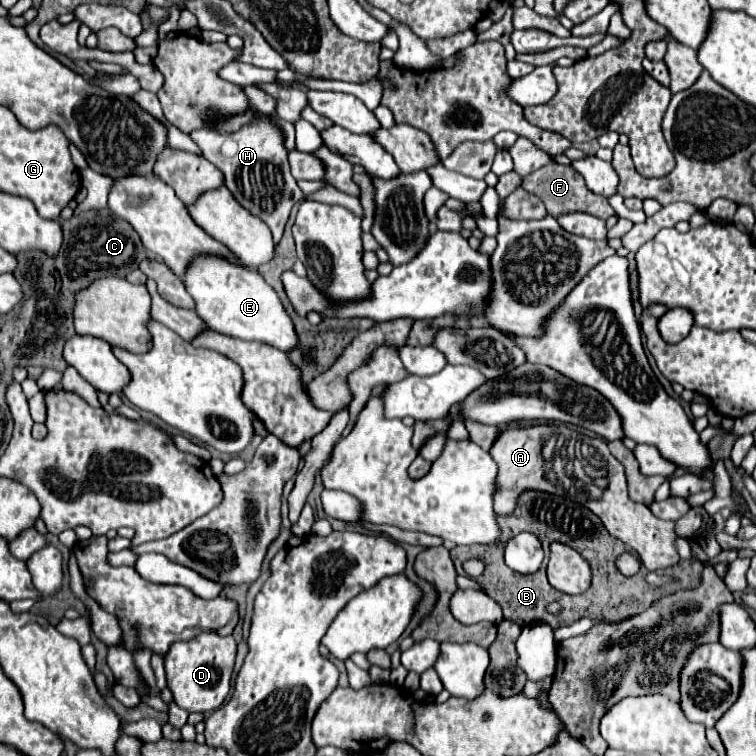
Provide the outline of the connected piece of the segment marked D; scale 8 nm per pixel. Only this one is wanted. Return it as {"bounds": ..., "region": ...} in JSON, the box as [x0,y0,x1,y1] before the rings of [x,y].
{"bounds":[164,632,236,712],"region":[[[202,632],[188,642],[174,642],[164,658],[168,688],[174,694],[174,702],[188,712],[214,712],[230,694],[230,682],[234,672],[236,642],[232,636],[220,636],[216,632]]]}

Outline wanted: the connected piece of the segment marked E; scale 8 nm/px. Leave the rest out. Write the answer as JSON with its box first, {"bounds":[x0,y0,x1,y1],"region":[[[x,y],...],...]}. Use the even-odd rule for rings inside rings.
{"bounds":[184,256,298,352],"region":[[[202,256],[188,266],[184,284],[196,300],[196,314],[208,324],[210,330],[246,342],[264,342],[282,352],[292,352],[298,346],[292,318],[288,316],[274,288],[268,286],[256,270],[236,266],[216,256]]]}

